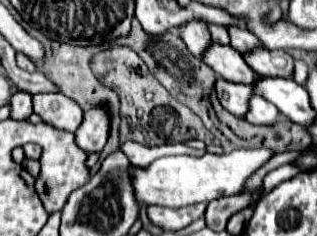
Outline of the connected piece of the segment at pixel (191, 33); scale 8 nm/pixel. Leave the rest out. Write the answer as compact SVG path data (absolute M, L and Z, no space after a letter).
M186 21L182 25L178 25L178 33L182 37L182 41L186 43L186 47L190 49L190 53L194 57L202 57L204 49L210 43L210 31L208 31L208 23L206 21Z

